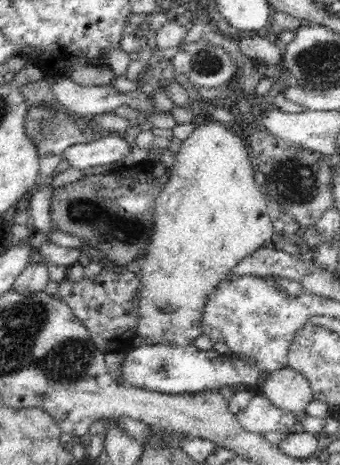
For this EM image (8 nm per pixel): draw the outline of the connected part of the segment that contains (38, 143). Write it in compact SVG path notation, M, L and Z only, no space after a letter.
M30 106L29 111L25 114L27 120L28 133L33 137L33 144L37 148L39 156L39 173L45 177L55 175L55 170L61 163L64 151L69 147L75 147L81 143L86 143L87 136L80 131L76 123L70 119L66 111L54 112L46 107Z

